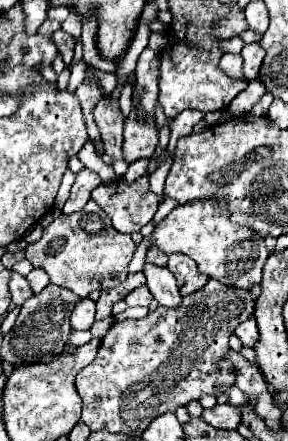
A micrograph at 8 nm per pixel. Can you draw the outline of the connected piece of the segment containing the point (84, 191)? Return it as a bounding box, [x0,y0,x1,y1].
[63,168,101,214]

